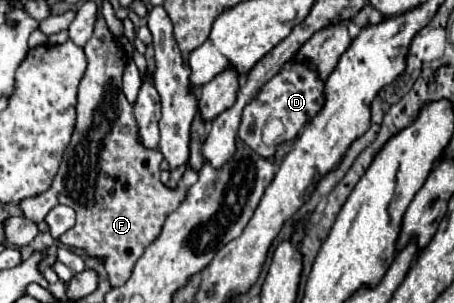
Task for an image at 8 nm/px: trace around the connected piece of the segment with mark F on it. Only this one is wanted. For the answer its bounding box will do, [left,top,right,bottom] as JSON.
[19,16,197,286]

